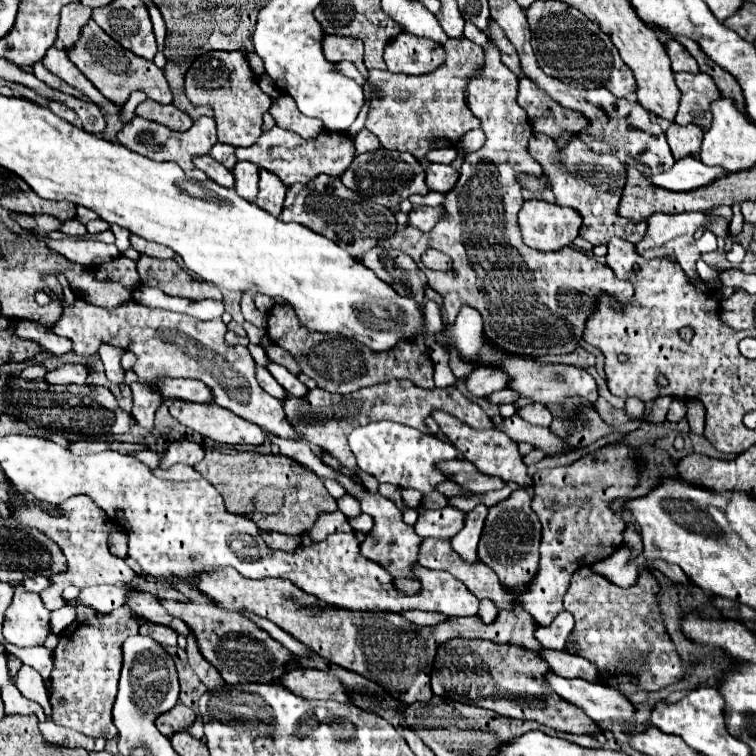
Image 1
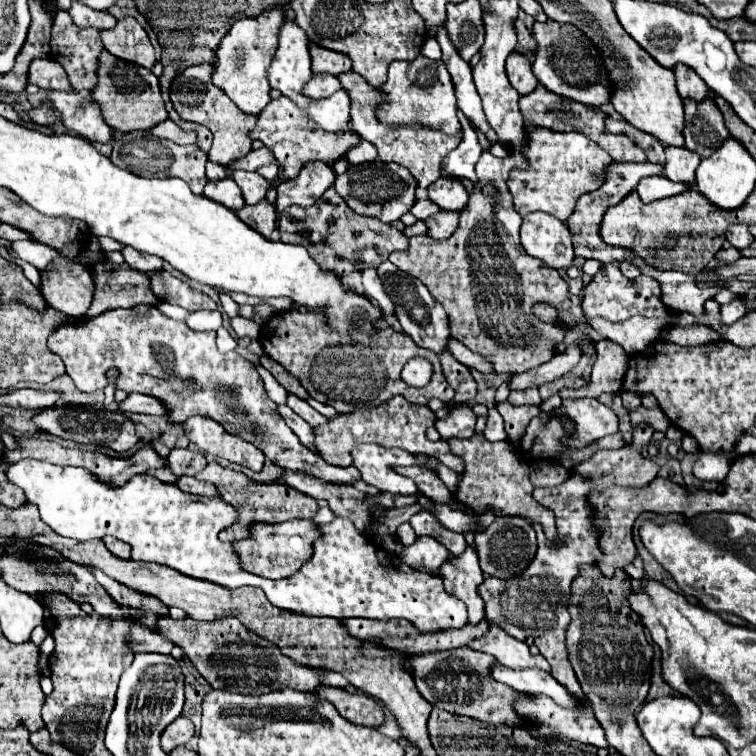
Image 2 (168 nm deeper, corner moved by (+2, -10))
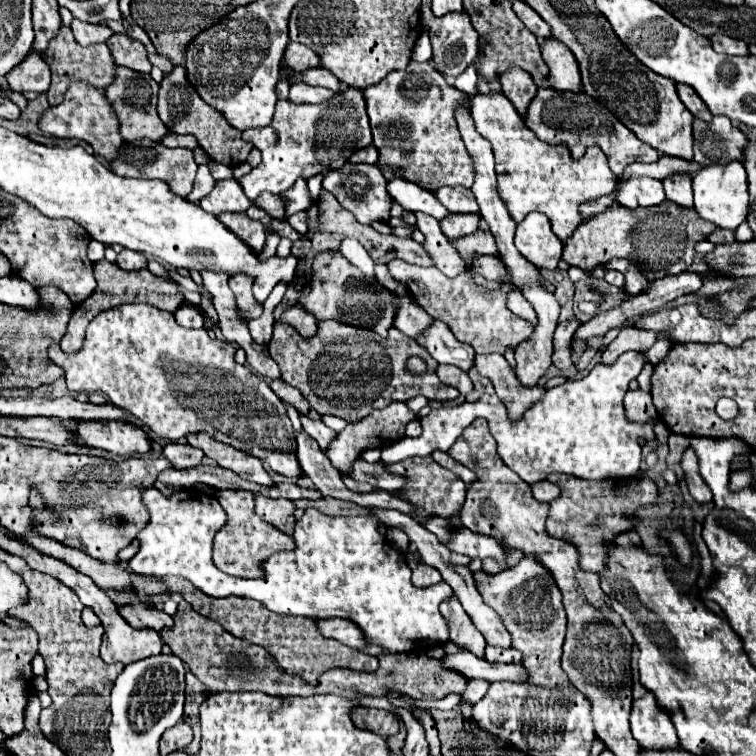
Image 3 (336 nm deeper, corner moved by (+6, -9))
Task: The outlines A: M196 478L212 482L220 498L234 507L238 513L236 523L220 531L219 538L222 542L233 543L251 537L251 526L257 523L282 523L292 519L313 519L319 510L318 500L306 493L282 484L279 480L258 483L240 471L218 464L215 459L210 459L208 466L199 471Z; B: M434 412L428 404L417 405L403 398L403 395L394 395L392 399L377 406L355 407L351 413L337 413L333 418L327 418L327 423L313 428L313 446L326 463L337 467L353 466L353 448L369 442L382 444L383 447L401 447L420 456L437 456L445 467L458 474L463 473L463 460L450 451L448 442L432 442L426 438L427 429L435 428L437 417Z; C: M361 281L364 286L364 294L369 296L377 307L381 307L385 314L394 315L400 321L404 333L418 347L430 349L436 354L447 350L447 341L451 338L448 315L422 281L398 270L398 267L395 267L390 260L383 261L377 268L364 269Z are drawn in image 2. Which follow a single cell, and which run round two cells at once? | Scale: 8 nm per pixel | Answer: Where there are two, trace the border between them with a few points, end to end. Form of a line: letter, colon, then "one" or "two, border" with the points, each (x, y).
A: one
B: one
C: two, border (375, 268), (374, 272), (380, 280), (382, 289), (393, 305), (393, 314)

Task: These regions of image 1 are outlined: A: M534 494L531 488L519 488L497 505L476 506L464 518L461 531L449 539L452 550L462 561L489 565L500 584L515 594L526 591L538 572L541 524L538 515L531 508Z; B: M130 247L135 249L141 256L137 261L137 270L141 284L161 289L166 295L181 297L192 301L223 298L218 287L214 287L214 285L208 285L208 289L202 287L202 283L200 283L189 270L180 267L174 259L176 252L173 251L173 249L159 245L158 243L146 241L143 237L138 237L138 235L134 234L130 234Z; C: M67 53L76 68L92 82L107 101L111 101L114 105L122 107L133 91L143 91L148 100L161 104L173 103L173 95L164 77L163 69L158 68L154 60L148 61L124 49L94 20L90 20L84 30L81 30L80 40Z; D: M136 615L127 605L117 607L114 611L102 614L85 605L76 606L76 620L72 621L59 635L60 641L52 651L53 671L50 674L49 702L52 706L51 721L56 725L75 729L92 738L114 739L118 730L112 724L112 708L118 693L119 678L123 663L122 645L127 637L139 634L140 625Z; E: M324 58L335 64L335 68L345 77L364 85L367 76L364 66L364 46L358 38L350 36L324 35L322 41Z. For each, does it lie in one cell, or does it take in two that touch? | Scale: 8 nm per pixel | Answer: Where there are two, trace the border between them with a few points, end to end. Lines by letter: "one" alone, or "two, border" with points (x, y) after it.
A: two, border (489, 507), (476, 547), (476, 555), (479, 561)
B: two, border (141, 256), (143, 254), (163, 259), (173, 258)
C: one
D: one
E: two, border (335, 64), (341, 61), (350, 61), (364, 76)

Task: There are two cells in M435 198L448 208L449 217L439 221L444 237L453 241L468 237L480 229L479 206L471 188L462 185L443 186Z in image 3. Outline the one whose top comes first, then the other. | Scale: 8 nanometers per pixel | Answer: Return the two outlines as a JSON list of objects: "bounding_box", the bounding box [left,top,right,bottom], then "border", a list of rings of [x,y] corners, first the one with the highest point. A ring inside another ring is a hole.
[{"bounding_box":[435,185,479,214],"border":[[[462,185],[443,186],[435,198],[448,208],[450,213],[478,214],[479,206],[471,188]]]},{"bounding_box":[439,213,480,241],"border":[[[450,213],[449,217],[439,221],[444,237],[453,241],[458,238],[468,237],[480,229],[480,214]]]}]

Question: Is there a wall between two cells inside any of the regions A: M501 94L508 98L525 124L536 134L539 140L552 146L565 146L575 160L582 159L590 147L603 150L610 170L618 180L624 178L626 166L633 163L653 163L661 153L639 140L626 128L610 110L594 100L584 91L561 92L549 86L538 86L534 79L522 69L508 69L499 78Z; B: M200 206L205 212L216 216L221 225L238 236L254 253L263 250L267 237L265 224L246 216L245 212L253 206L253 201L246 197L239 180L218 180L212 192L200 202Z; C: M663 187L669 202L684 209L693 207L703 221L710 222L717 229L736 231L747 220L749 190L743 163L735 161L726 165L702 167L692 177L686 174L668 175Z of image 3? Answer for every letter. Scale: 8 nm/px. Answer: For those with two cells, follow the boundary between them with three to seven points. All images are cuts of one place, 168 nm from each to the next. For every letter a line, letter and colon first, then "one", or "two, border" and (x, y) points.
A: two, border (538, 86), (530, 100), (525, 118)
B: two, border (244, 213), (222, 212), (216, 216)
C: two, border (691, 177), (692, 192), (693, 206)

